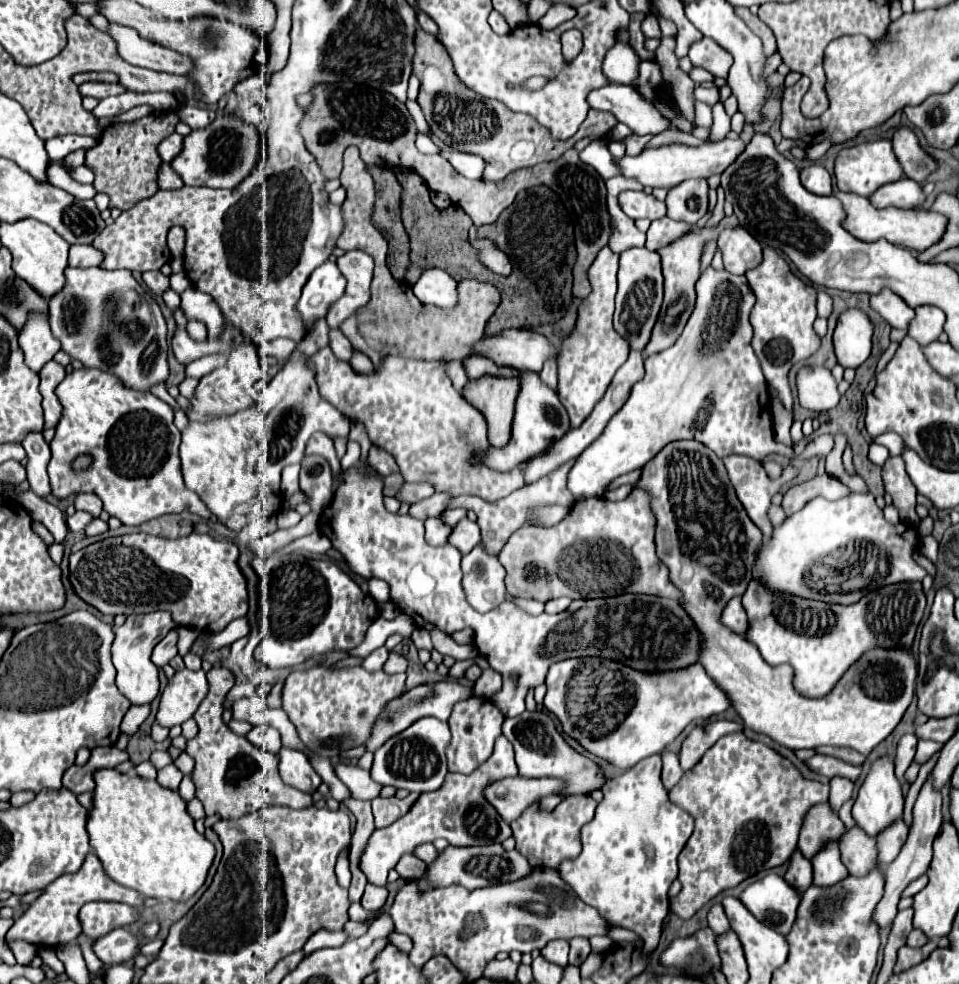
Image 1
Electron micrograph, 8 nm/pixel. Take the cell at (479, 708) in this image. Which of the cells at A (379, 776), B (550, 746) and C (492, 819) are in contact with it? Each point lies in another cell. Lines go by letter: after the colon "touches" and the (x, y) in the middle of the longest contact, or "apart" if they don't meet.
A: touches (448, 746)
B: touches (501, 726)
C: touches (481, 763)

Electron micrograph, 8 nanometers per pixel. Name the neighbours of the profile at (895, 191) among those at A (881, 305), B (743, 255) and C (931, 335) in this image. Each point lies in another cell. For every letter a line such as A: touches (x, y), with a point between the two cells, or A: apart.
A: apart
B: apart
C: apart

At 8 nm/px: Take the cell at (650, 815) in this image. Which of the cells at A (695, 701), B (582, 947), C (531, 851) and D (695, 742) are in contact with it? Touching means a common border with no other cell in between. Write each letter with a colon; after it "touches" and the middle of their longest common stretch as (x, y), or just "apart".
A: touches (639, 761)
B: apart
C: touches (579, 839)
D: apart

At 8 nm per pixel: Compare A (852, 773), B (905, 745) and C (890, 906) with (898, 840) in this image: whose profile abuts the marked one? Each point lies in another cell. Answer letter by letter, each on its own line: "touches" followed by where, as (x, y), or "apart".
A: apart
B: apart
C: touches (900, 850)

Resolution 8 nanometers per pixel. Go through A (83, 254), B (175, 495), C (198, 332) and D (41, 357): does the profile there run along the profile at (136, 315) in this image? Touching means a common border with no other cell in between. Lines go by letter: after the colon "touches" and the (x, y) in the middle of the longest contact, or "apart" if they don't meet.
A: touches (84, 267)
B: touches (117, 378)
C: apart
D: touches (52, 332)

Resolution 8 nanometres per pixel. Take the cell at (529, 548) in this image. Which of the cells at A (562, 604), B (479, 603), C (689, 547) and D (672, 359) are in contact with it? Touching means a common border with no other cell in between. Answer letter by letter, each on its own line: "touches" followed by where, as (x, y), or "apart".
A: touches (560, 597)
B: touches (504, 576)
C: touches (654, 533)
D: touches (589, 497)

